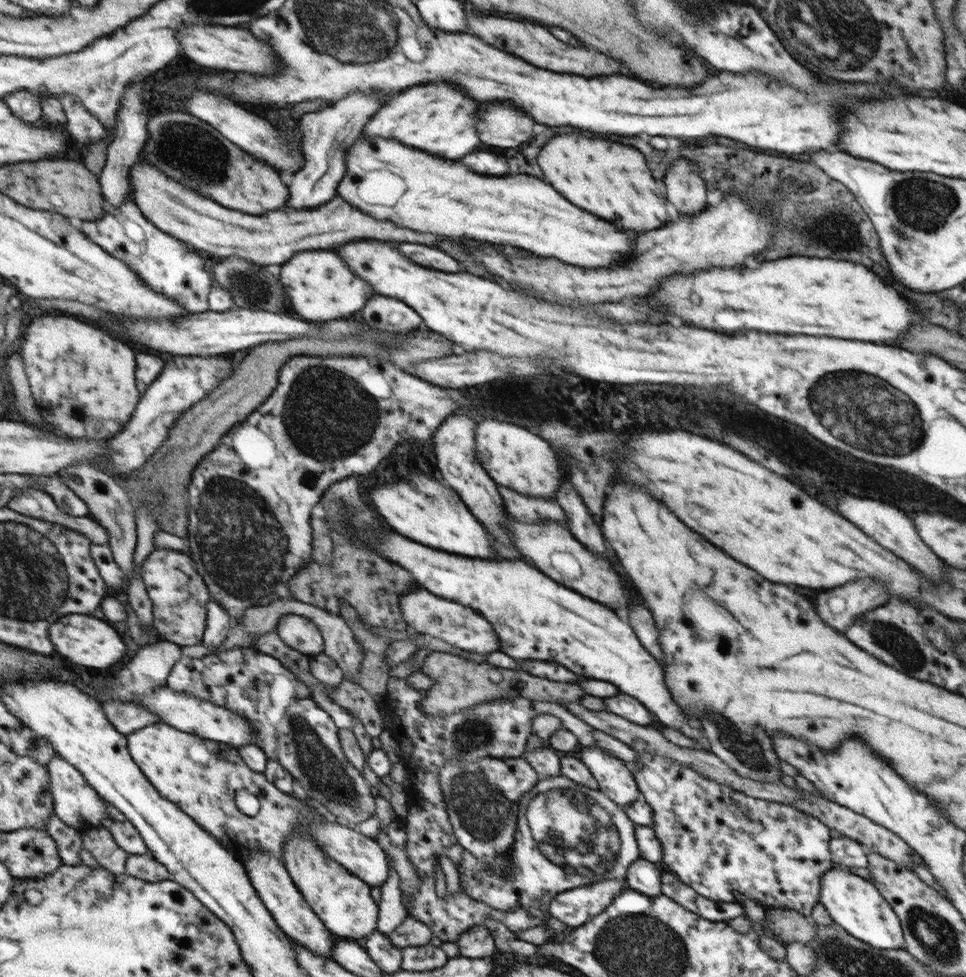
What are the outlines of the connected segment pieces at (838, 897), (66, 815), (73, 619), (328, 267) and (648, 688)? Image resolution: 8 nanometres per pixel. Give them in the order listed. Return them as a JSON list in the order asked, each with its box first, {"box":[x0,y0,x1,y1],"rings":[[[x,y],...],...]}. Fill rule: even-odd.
[{"box":[819,864,903,950],"rings":[[[833,864],[821,875],[819,903],[825,908],[829,918],[853,938],[883,950],[899,949],[899,946],[903,946],[903,928],[895,910],[889,906],[880,892],[877,892],[873,884],[851,872],[847,874],[845,866]]]},{"box":[48,754,109,831],"rings":[[[56,754],[48,763],[48,770],[51,773],[52,793],[54,796],[55,815],[63,822],[73,826],[80,831],[90,827],[99,827],[103,818],[107,816],[109,802],[107,802],[97,789],[93,788],[73,764],[65,760],[65,757]]]},{"box":[53,614,129,668],"rings":[[[81,614],[65,616],[65,620],[59,620],[57,624],[53,624],[53,644],[57,644],[57,652],[61,652],[71,662],[83,664],[83,666],[93,666],[93,668],[109,668],[129,654],[129,648],[127,648],[123,636],[111,624],[107,624],[99,618],[81,616]]]},{"box":[281,252,371,320],"rings":[[[301,252],[281,268],[281,282],[289,290],[293,312],[307,320],[335,320],[347,318],[361,310],[371,296],[371,288],[347,270],[345,262],[335,252]]]},{"box":[367,530,709,752],"rings":[[[389,530],[377,536],[371,534],[367,543],[372,550],[381,552],[411,573],[423,589],[479,612],[496,634],[499,651],[503,654],[515,660],[557,663],[581,677],[610,682],[619,692],[638,700],[665,727],[677,730],[709,752],[703,732],[689,725],[689,720],[671,698],[663,682],[663,665],[637,640],[631,625],[621,622],[612,609],[545,576],[525,560],[471,560],[425,548]]]}]

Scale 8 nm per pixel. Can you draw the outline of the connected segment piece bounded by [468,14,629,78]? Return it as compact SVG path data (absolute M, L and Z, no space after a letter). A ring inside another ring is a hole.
M469 14L469 32L475 36L481 36L481 40L489 40L489 44L497 44L497 48L505 48L505 52L513 52L515 56L521 56L521 60L529 60L529 64L537 64L537 68L549 68L553 72L573 72L577 76L611 76L611 74L623 74L629 76L629 70L615 57L605 56L591 46L577 48L563 42L557 42L545 28L523 24L515 20L505 18L479 18Z

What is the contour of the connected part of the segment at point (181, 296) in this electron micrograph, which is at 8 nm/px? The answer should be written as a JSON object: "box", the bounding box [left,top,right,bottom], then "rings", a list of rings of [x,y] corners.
{"box":[81,192,214,314],"rings":[[[133,192],[127,195],[121,207],[115,207],[105,199],[103,217],[96,221],[84,221],[81,226],[83,233],[107,252],[131,265],[159,293],[177,299],[192,314],[209,311],[209,295],[214,282],[210,268],[207,268],[207,260],[201,256],[201,250],[195,250],[193,245],[157,228],[137,205]]]}

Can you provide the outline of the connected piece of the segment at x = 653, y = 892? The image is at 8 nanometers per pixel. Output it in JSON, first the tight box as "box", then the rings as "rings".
{"box":[623,859,660,897],"rings":[[[637,859],[628,867],[627,875],[623,880],[629,889],[654,897],[660,894],[660,873],[655,864],[645,859]]]}

